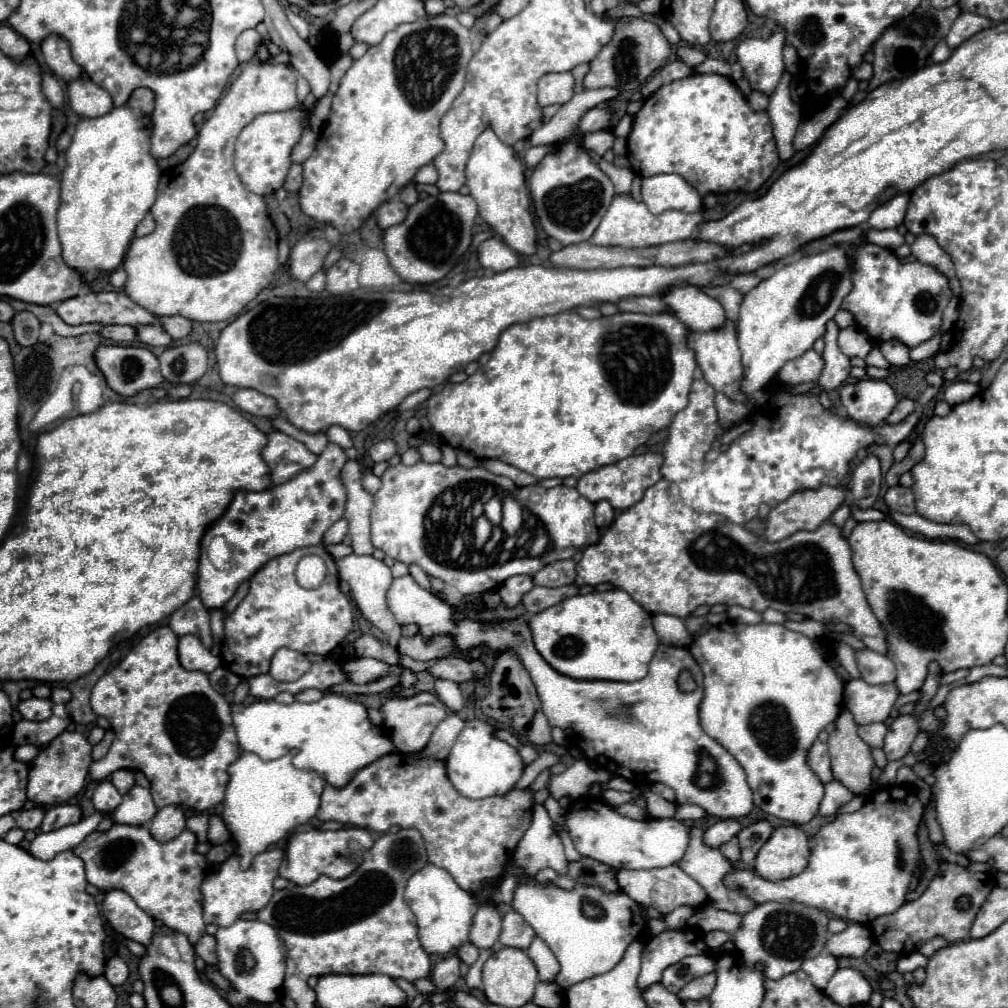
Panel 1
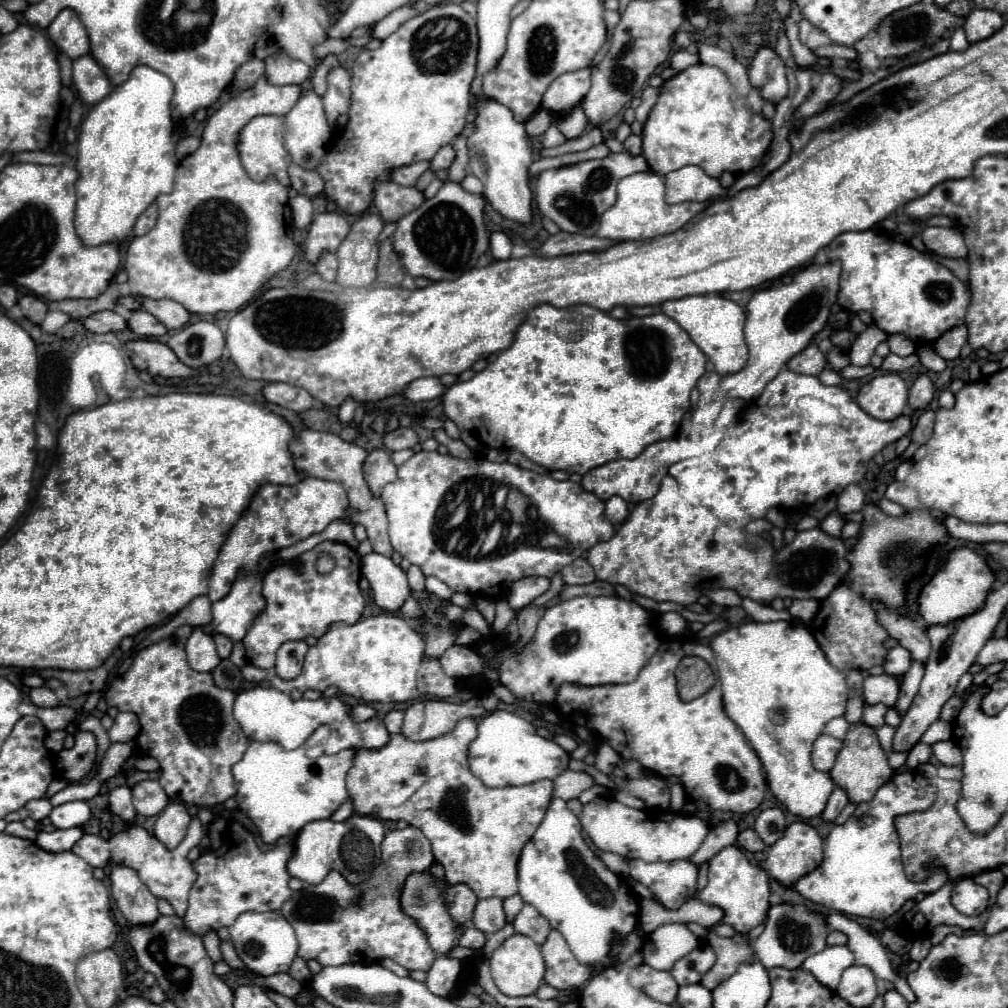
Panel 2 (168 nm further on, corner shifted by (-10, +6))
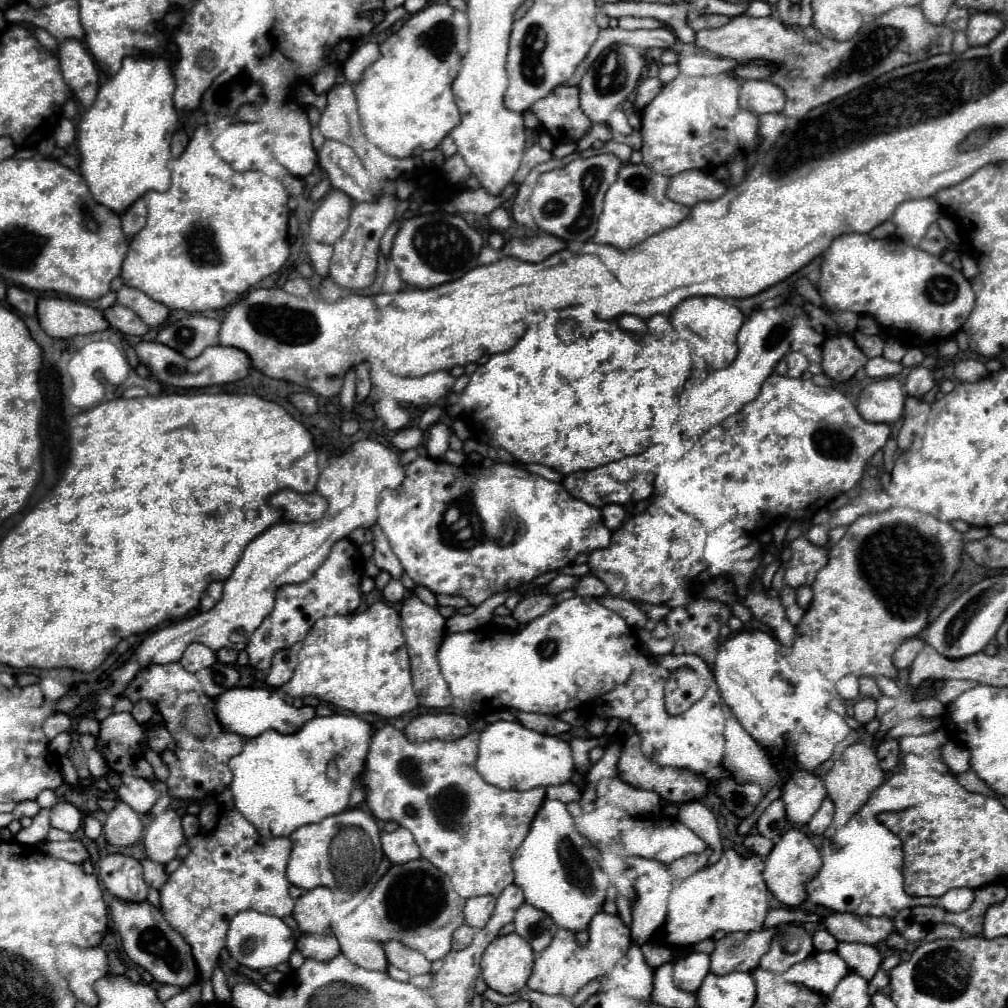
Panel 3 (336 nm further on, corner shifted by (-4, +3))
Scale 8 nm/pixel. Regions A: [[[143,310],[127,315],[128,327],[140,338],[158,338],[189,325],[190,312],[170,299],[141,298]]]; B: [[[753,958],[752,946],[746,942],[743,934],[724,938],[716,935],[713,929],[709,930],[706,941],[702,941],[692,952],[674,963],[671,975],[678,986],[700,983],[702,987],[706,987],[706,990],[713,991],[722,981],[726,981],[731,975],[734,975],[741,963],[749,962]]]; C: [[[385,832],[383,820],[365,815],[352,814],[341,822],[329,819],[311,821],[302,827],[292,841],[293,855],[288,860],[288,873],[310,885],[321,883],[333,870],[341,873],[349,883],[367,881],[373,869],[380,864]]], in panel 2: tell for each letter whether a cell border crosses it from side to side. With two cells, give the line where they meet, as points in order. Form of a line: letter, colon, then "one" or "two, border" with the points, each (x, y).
A: two, border (143, 310), (145, 309), (155, 316), (169, 332)
B: two, border (705, 941), (713, 949), (716, 957), (713, 964), (701, 976), (699, 982)
C: one

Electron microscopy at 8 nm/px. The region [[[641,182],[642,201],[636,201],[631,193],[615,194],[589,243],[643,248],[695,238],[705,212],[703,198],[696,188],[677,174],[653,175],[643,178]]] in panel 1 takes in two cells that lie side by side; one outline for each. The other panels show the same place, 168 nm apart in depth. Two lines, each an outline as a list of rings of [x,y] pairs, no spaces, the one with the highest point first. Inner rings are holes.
[[[660,174],[641,181],[642,201],[651,213],[675,210],[695,213],[703,209],[703,198],[681,175]]]
[[[630,194],[614,195],[608,212],[600,221],[592,238],[589,239],[589,243],[599,246],[643,248],[695,238],[697,227],[703,221],[702,215],[704,215],[705,208],[695,211],[695,213],[669,210],[655,214],[648,210],[644,201],[636,201]]]

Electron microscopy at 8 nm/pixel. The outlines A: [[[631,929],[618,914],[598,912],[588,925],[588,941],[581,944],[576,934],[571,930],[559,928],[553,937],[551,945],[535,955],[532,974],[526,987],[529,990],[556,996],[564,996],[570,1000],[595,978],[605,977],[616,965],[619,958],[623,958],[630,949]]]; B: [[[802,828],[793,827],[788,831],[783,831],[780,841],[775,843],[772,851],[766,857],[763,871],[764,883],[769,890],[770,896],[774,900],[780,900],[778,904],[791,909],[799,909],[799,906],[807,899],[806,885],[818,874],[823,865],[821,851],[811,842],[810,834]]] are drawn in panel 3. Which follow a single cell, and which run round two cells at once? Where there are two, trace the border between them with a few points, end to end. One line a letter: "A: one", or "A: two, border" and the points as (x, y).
A: one
B: one

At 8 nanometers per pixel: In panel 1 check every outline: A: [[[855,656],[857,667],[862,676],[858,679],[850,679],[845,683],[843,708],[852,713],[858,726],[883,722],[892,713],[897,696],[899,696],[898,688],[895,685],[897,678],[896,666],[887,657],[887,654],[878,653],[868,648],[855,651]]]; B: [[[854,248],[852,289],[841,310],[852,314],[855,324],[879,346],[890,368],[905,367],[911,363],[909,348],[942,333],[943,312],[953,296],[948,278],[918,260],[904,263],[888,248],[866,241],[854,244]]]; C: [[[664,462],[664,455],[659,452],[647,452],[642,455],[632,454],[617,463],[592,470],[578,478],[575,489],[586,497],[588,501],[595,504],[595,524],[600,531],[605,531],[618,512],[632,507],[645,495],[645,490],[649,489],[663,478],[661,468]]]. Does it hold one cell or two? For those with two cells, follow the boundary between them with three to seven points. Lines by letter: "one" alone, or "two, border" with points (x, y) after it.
A: two, border (860, 678), (863, 678), (869, 684), (894, 683)
B: two, border (878, 345), (884, 340), (896, 339), (908, 348)
C: two, border (594, 503), (599, 500), (605, 500), (618, 511)

